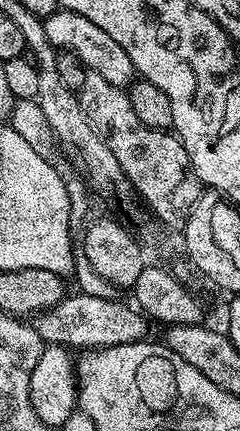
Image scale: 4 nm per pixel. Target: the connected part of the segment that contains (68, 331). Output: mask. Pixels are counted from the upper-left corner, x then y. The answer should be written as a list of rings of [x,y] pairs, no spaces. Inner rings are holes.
[[[76,293],[73,297],[72,294],[66,295],[53,309],[35,314],[30,324],[49,345],[82,345],[80,347],[86,351],[143,341],[149,336],[150,322],[139,309],[128,305],[123,305],[120,301],[111,301],[108,297],[95,297],[92,293]]]

